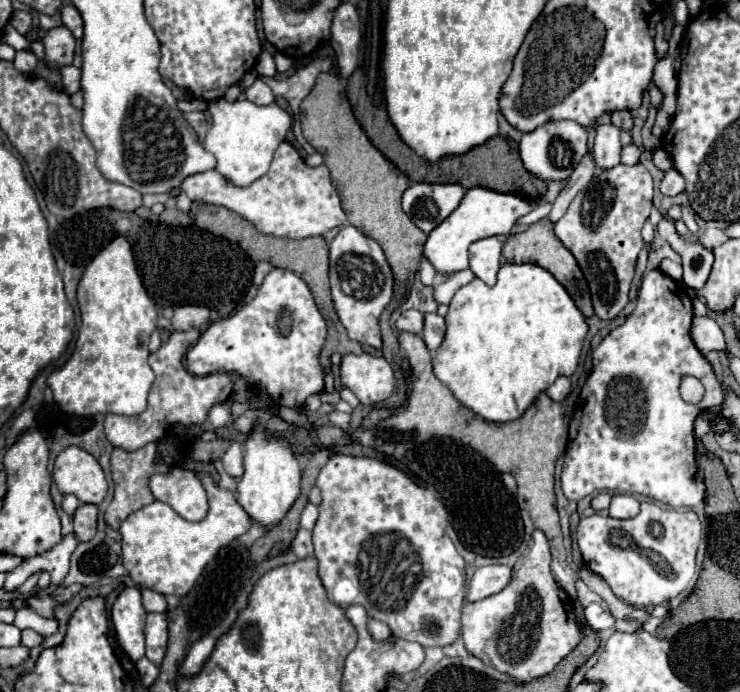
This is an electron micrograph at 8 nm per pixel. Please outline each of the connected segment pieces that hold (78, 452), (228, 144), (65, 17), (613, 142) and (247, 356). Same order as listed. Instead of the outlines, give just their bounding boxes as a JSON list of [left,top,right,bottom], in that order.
[[52,446,108,506],[204,98,292,188],[60,4,82,38],[594,124,620,170],[186,268,326,408]]

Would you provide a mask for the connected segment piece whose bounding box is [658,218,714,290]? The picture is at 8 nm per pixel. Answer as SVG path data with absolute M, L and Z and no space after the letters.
M662 218L662 222L658 224L658 232L666 242L670 242L674 252L682 258L682 272L684 272L682 282L684 282L684 286L700 290L710 276L710 268L714 262L712 250L708 250L698 240L684 240L676 232L672 218Z

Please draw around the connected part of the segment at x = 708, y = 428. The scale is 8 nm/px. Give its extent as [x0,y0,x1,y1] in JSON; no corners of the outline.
[694,414,712,438]

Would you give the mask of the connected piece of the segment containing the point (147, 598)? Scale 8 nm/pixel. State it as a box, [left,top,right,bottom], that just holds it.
[142,588,168,612]

